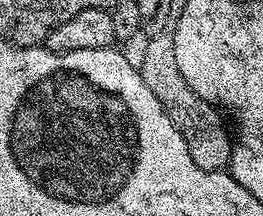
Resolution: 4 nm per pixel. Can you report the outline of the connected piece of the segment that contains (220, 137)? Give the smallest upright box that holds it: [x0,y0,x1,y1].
[137,28,234,171]

